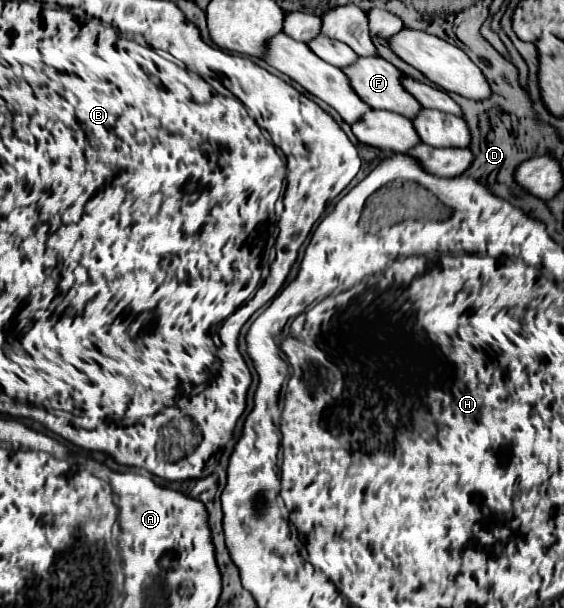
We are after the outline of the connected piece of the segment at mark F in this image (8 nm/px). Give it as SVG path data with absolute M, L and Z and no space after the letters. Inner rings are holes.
M376 55L362 57L354 65L350 65L350 69L342 69L342 71L346 73L346 77L350 77L350 85L354 85L354 91L358 93L358 97L362 97L362 101L366 101L366 105L370 105L372 109L394 111L408 119L416 117L416 113L420 111L420 103L414 97L410 97L410 93L406 93L400 85L402 73L382 57L376 57Z

